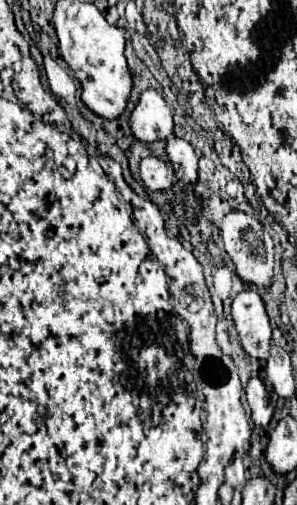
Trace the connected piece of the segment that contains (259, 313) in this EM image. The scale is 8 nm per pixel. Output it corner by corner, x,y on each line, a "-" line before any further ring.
255,289
239,293
233,299
231,313
243,349
251,357
265,361
269,357
269,347
271,347
271,325
259,293

